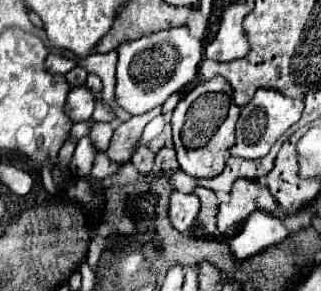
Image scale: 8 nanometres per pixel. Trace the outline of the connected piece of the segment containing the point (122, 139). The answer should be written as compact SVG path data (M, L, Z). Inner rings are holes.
M159 105L159 107L155 107L153 111L147 111L147 113L143 113L143 115L131 117L129 121L121 123L121 125L115 129L115 133L113 133L111 147L107 149L107 155L109 155L113 161L117 161L117 163L127 163L127 161L131 161L131 155L133 155L135 149L137 149L137 143L139 143L139 139L141 139L141 135L143 135L145 125L147 125L153 117L161 115L161 111L163 111L163 107Z

